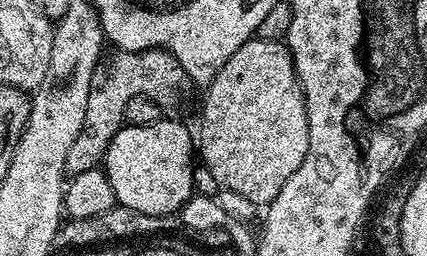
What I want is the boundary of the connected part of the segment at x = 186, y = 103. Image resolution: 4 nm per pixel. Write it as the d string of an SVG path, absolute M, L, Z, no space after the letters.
M147 48L141 52L109 51L101 59L100 63L96 65L96 69L92 75L84 130L78 138L74 138L74 146L70 146L70 154L66 154L65 173L69 177L77 176L78 174L82 174L82 170L90 170L97 167L103 161L104 151L108 148L108 143L112 141L116 131L124 124L126 102L130 102L130 98L145 96L156 103L161 113L184 114L180 112L186 111L191 106L192 91L194 91L194 85L192 79L186 74L186 70L182 70L180 63L162 48Z

